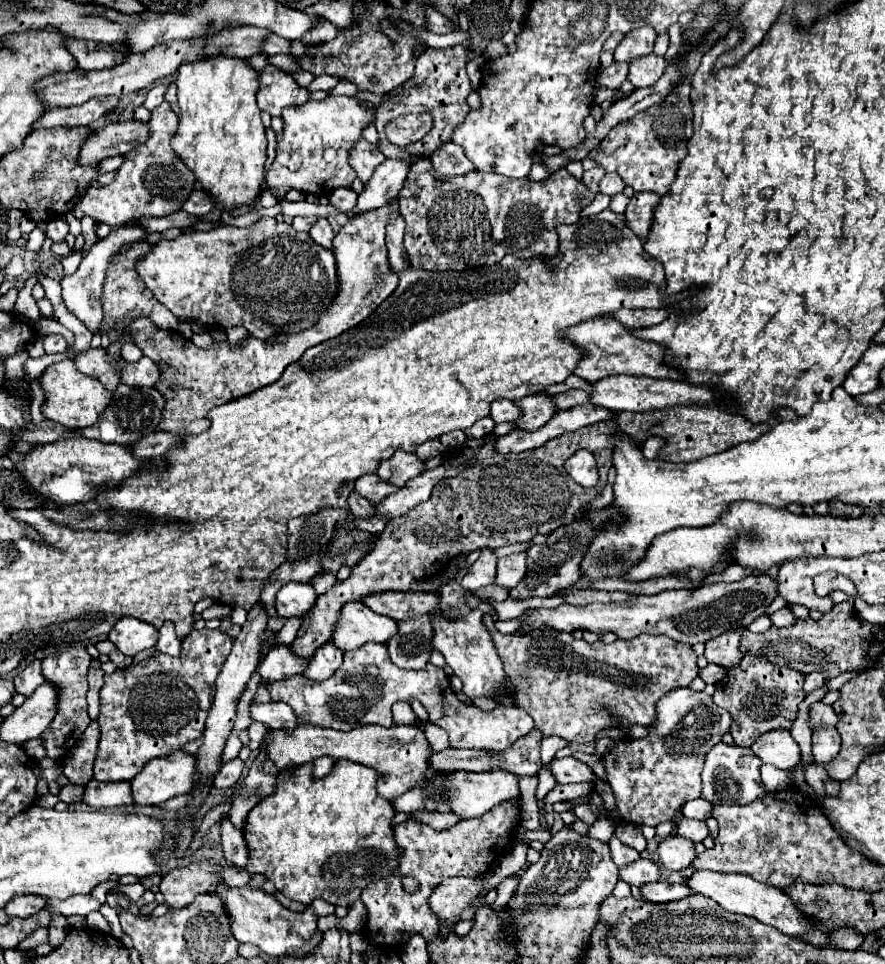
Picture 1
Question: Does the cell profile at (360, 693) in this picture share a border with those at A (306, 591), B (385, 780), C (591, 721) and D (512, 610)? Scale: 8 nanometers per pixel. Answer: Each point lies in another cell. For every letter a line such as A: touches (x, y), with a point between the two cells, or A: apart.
A: apart
B: touches (351, 729)
C: touches (526, 713)
D: apart

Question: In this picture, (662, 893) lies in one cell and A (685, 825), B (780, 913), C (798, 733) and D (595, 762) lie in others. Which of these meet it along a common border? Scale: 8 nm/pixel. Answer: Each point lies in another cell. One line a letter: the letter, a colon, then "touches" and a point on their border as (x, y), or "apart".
A: apart
B: touches (691, 887)
C: apart
D: apart

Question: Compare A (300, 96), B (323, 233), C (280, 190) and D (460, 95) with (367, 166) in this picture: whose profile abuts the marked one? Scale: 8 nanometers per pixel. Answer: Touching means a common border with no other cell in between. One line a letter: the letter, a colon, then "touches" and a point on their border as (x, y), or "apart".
A: apart
B: apart
C: touches (348, 158)
D: touches (381, 151)

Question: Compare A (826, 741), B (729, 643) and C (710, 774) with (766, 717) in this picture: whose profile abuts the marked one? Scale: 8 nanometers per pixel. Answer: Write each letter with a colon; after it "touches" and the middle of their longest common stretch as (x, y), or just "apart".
A: apart
B: touches (738, 664)
C: touches (742, 746)

